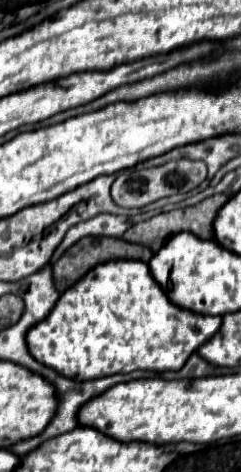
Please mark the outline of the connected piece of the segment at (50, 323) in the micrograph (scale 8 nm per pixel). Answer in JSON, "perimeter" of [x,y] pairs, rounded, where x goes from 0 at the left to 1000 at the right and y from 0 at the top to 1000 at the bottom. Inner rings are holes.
{"perimeter":[[[552,549],[444,553],[378,570],[320,604],[278,612],[195,676],[112,701],[112,731],[129,752],[311,807],[378,807],[485,790],[593,786],[743,786],[793,748],[859,727],[917,693],[917,672],[826,667],[734,650],[693,633],[660,600],[643,600],[618,561]]]}

